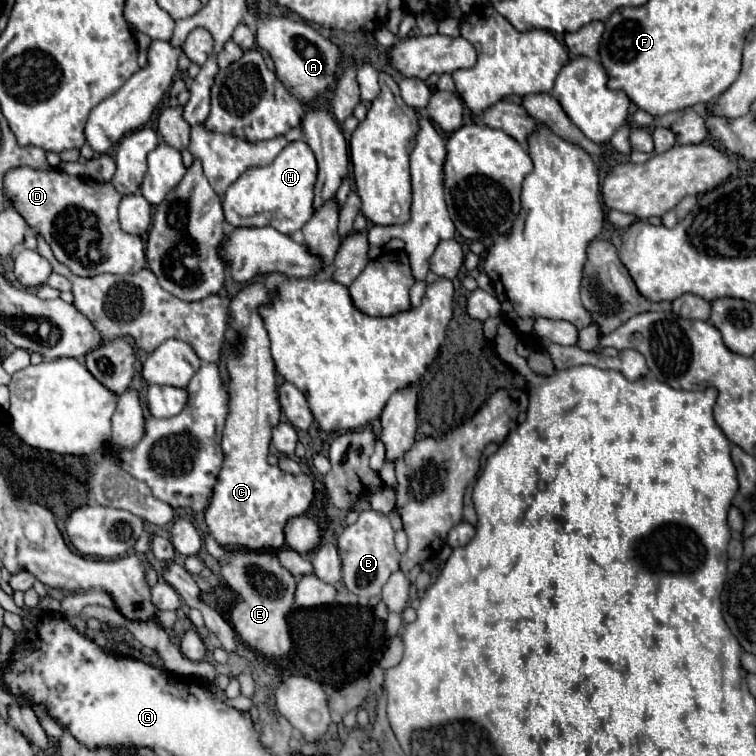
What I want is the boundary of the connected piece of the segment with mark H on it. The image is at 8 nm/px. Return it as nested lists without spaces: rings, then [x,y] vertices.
[[[306,141],[288,143],[270,165],[250,167],[226,191],[222,207],[224,217],[234,227],[264,227],[270,225],[286,235],[304,227],[312,217],[314,183],[316,183],[316,157]]]

